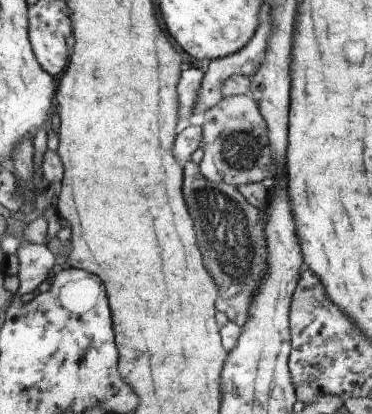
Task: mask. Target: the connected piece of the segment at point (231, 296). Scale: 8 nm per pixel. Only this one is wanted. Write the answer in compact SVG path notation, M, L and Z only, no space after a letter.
M189 160L184 165L184 177L186 177L186 201L190 203L190 211L194 211L194 221L198 223L198 243L202 243L206 267L210 267L210 273L214 275L214 279L218 279L216 283L218 285L217 311L223 312L229 320L243 328L246 321L250 319L250 307L252 307L254 295L262 287L262 281L266 279L266 273L270 269L268 239L266 238L268 215L265 210L257 209L252 203L248 203L248 199L238 187L207 179L201 173L201 165L194 161Z

